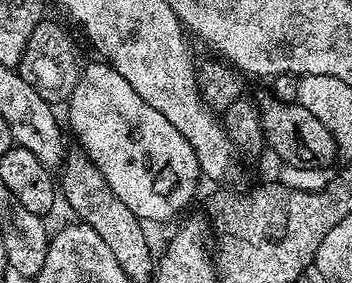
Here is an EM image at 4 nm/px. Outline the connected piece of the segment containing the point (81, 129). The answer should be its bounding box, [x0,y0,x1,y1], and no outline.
[66,62,201,223]

